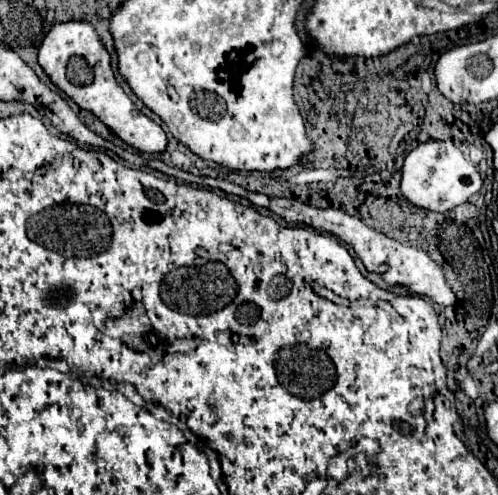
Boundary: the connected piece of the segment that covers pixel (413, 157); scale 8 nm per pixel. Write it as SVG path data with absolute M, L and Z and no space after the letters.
M426 141L412 149L402 165L402 181L400 191L402 195L414 203L416 207L446 213L456 205L468 201L474 193L482 187L480 173L476 165L460 153L460 149L452 141Z

